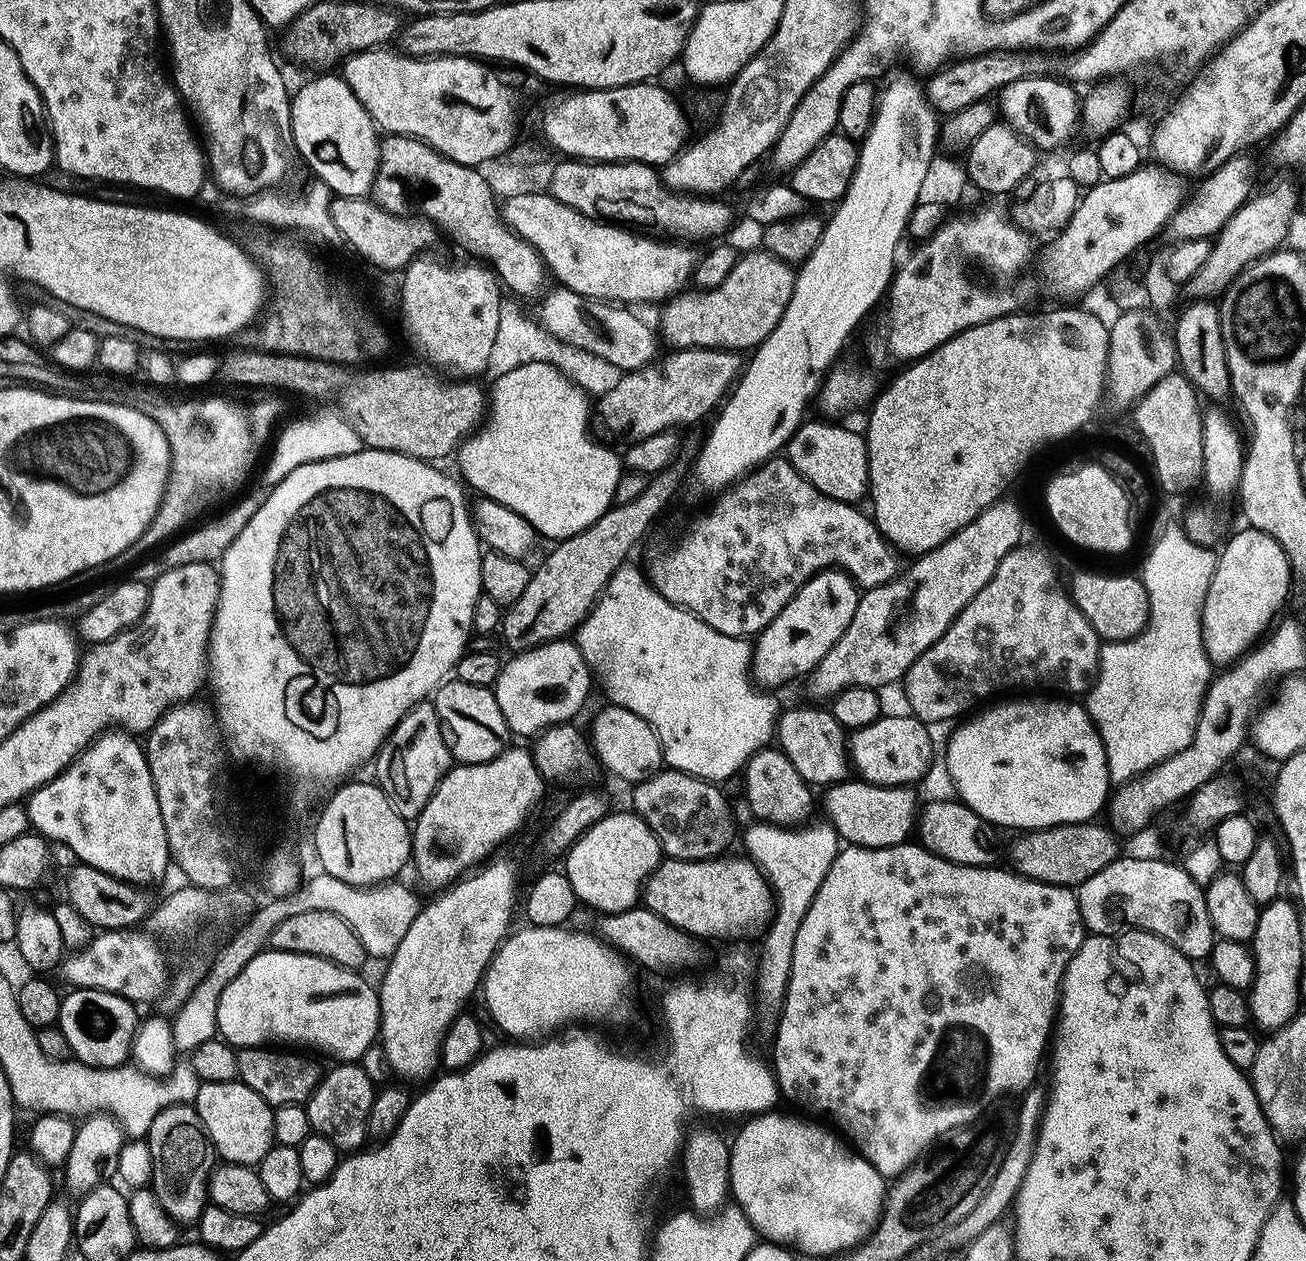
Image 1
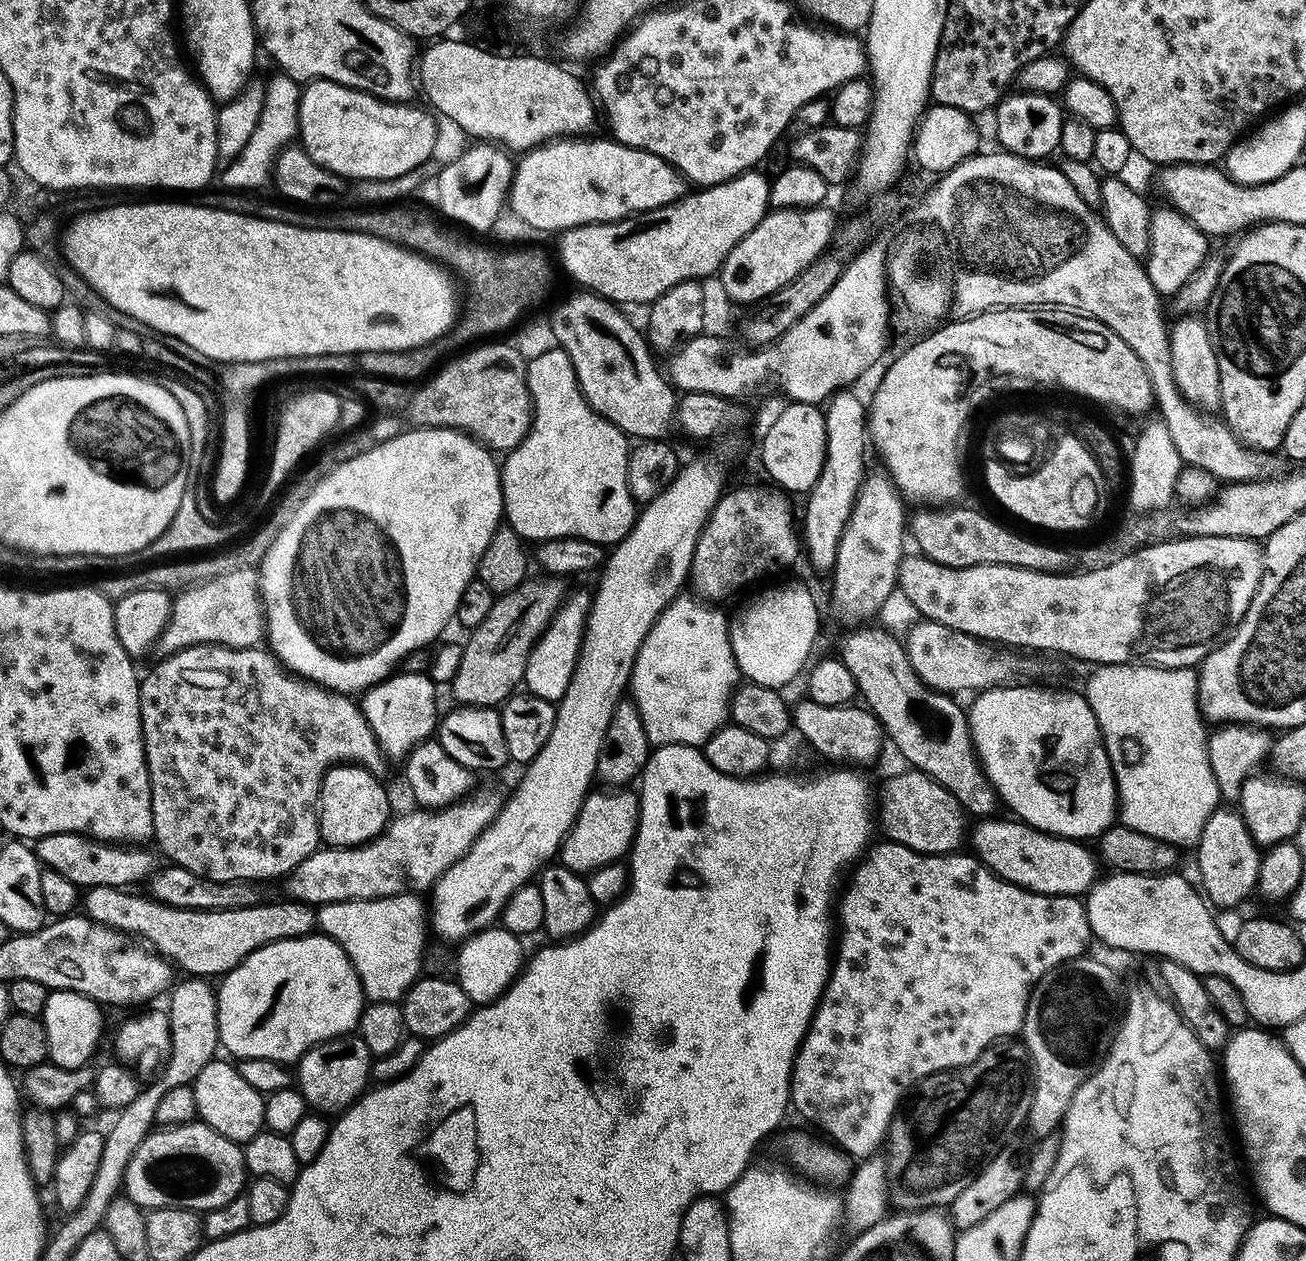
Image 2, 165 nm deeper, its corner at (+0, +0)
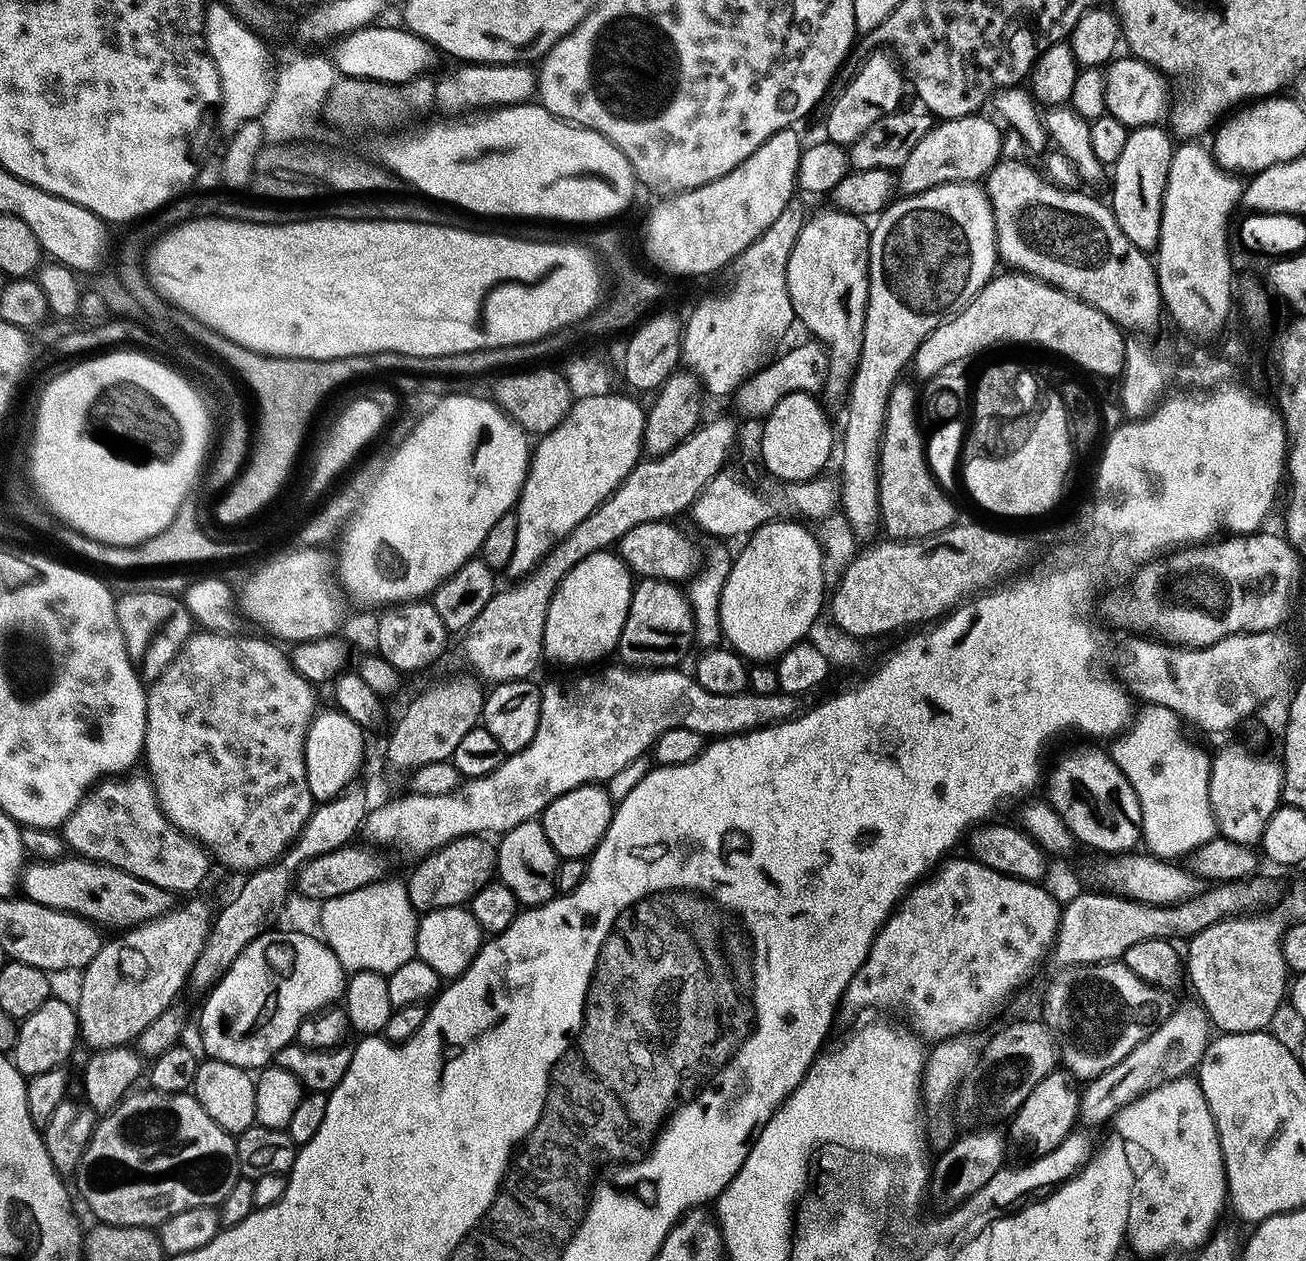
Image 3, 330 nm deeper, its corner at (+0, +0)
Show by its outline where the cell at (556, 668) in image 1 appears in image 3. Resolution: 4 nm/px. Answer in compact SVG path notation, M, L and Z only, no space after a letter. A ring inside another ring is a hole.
M612 550L595 552L590 558L582 558L566 578L554 590L550 598L550 610L546 614L544 631L544 655L556 664L592 664L603 656L617 651L619 635L630 610L631 596L634 587L634 574L628 569L622 557Z

